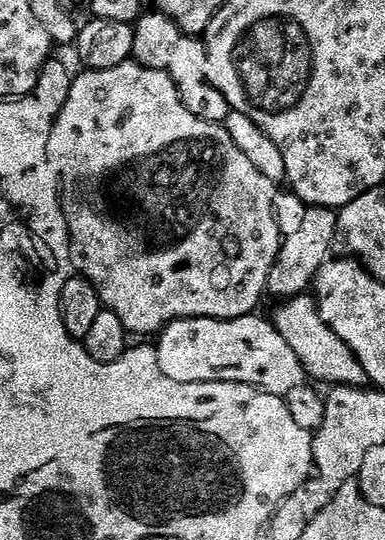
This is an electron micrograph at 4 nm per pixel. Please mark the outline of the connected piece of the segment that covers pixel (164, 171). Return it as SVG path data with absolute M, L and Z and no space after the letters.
M128 60L123 65L108 69L89 69L72 80L69 97L65 105L51 122L49 146L59 152L63 160L61 173L61 204L66 236L71 236L71 261L78 272L86 277L95 288L102 308L107 309L127 328L128 334L158 334L172 321L184 321L190 317L215 317L228 321L238 317L249 317L256 312L259 300L267 293L269 271L279 254L281 238L275 222L272 182L240 149L231 142L230 135L222 124L205 121L193 115L182 103L178 87L167 71L147 69L145 66Z

